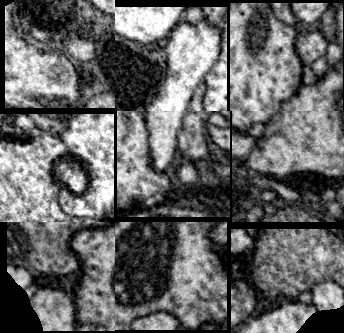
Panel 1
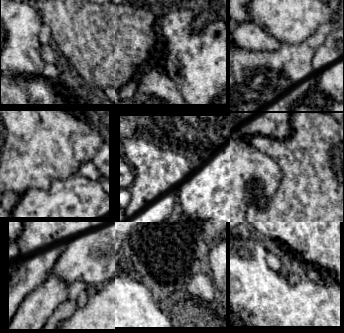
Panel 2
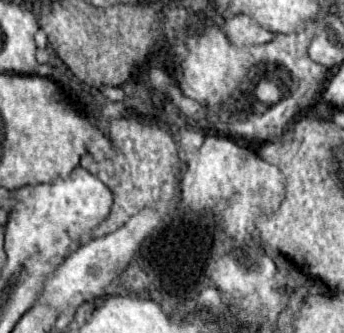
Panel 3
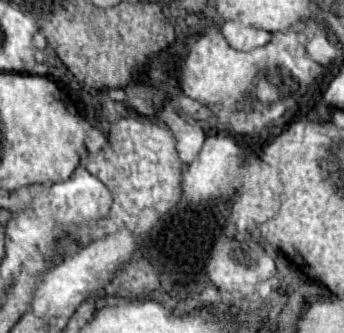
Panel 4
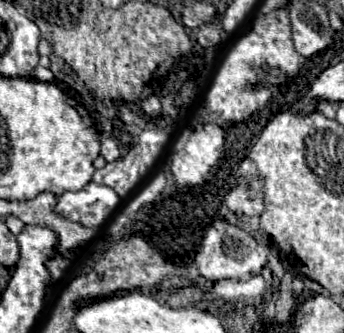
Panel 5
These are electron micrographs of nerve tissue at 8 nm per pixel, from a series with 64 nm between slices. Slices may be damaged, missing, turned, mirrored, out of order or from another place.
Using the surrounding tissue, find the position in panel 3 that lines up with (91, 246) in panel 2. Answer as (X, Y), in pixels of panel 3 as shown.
(89, 262)

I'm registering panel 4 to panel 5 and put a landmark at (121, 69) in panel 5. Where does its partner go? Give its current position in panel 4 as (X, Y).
(112, 63)

